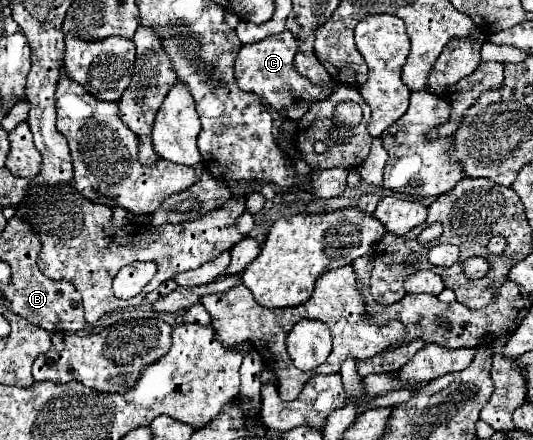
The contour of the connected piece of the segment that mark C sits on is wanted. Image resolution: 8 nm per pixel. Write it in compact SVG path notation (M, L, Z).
M284 30L282 36L274 34L260 42L244 44L234 62L238 86L246 92L258 94L274 110L278 110L282 116L292 118L292 120L302 118L314 100L322 100L322 98L330 96L330 94L322 94L322 88L314 88L314 84L310 80L306 80L302 74L298 74L298 70L294 66L296 50L298 50L296 38L292 36L290 30Z

